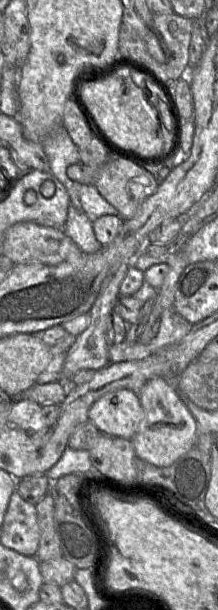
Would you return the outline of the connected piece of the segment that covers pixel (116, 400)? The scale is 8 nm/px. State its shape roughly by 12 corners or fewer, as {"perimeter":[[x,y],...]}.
{"perimeter":[[121,389],[90,407],[102,434],[132,439],[144,422],[139,393]]}

